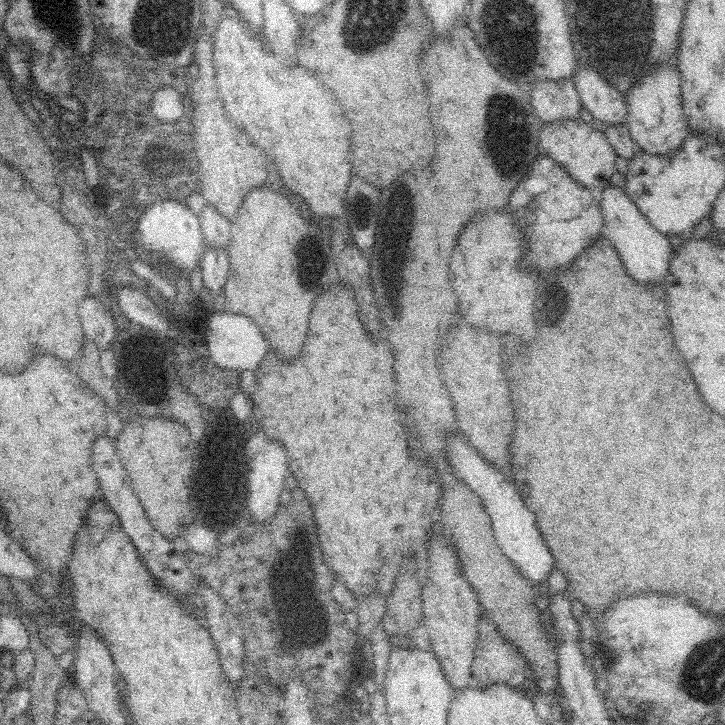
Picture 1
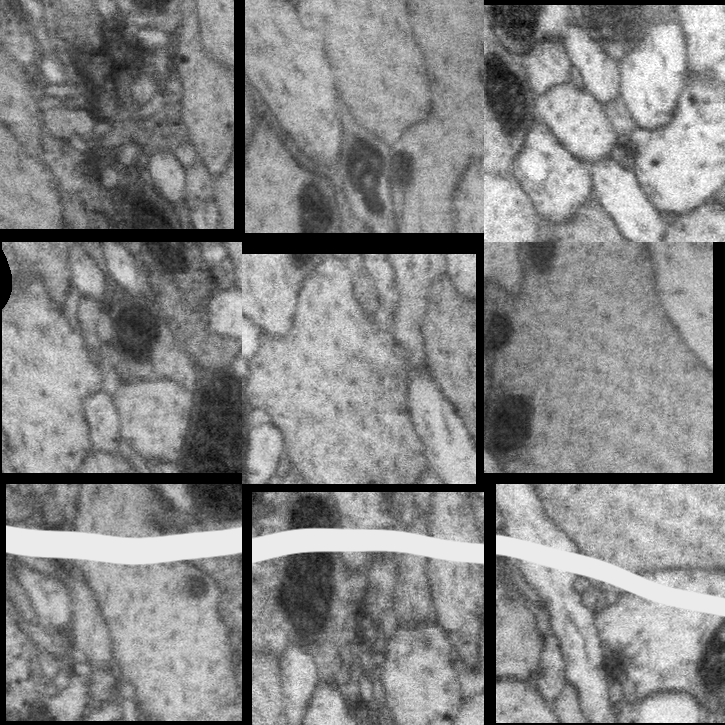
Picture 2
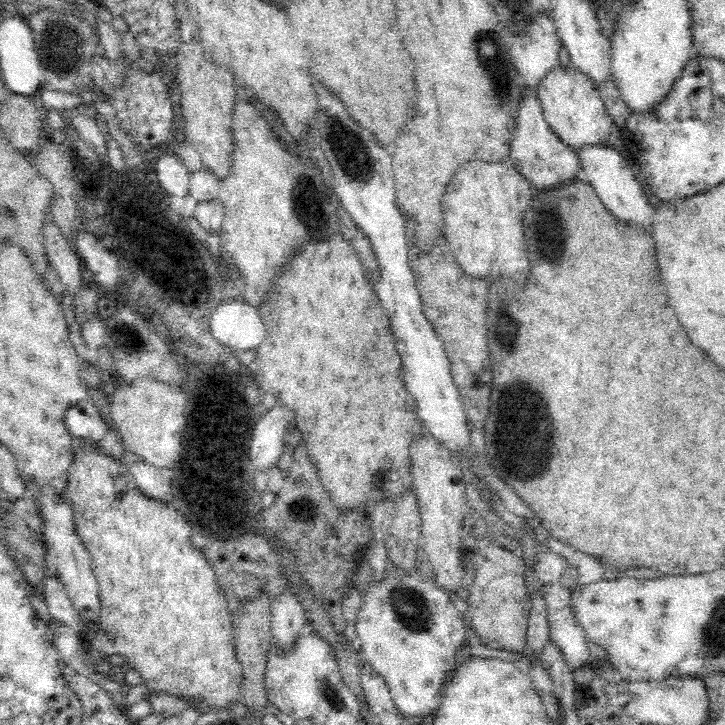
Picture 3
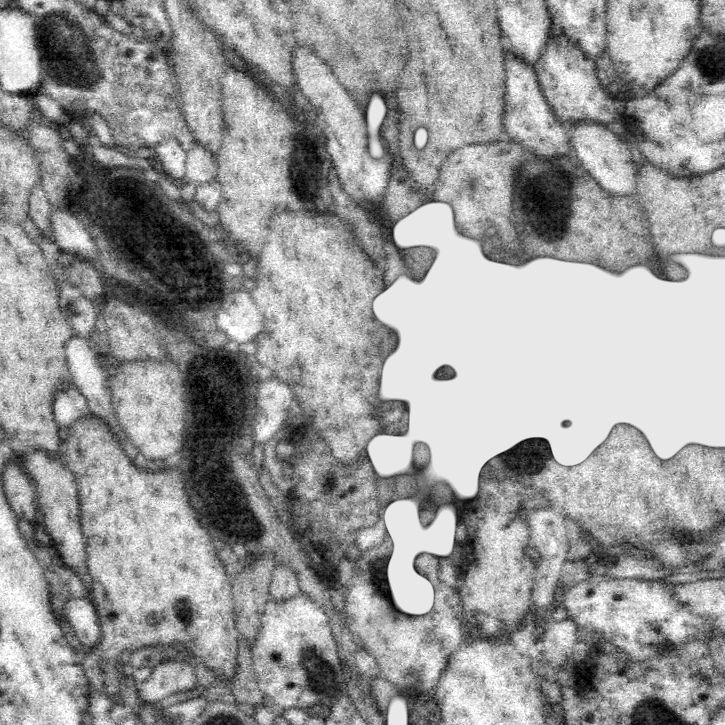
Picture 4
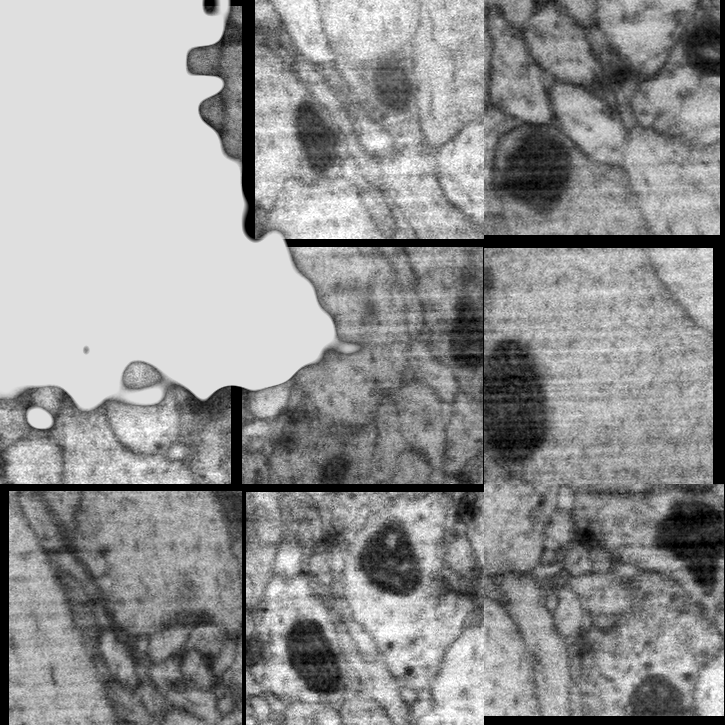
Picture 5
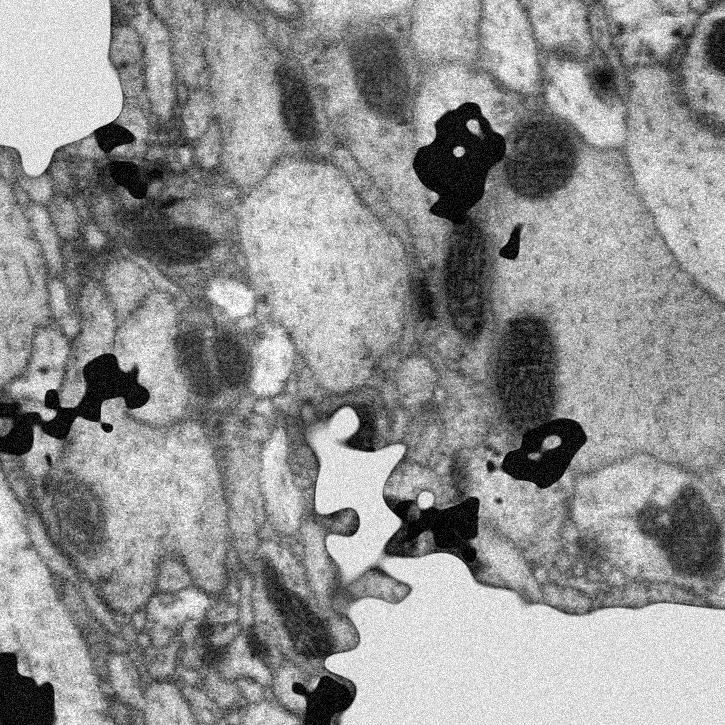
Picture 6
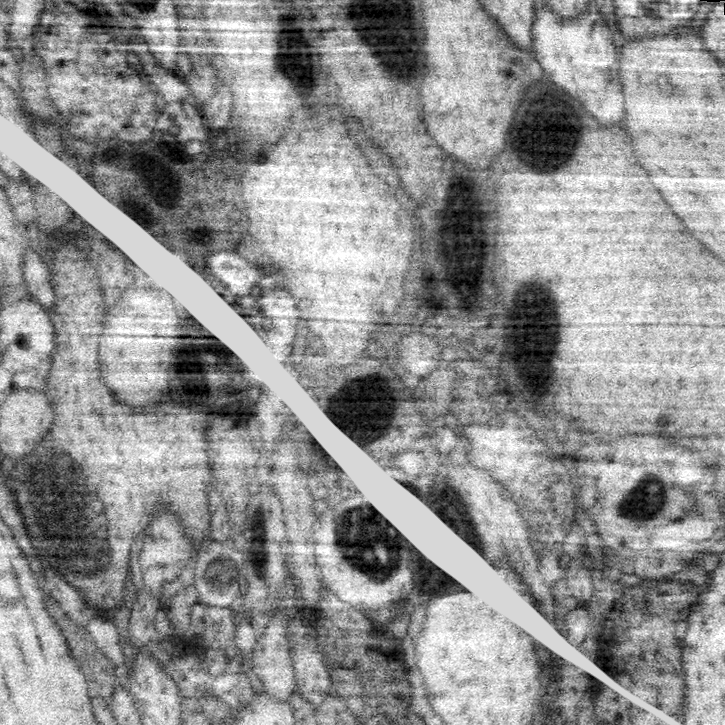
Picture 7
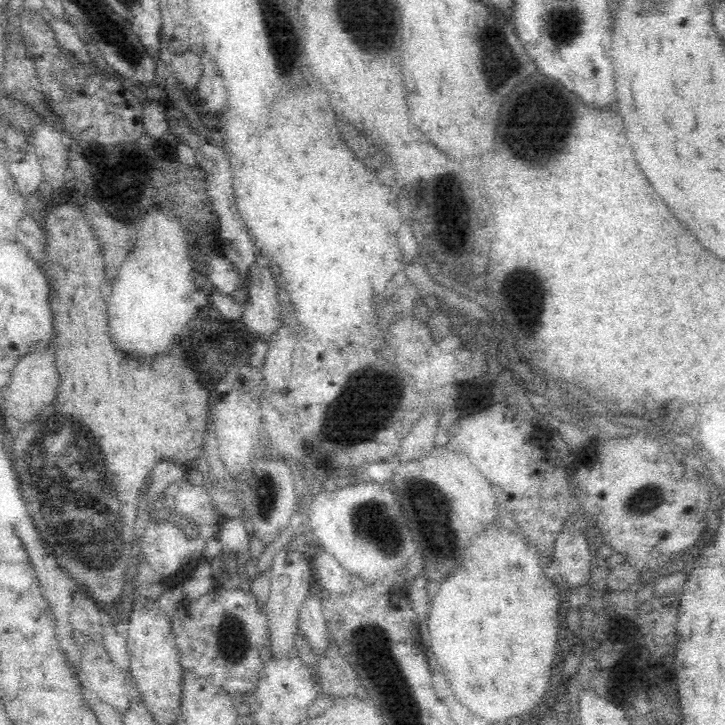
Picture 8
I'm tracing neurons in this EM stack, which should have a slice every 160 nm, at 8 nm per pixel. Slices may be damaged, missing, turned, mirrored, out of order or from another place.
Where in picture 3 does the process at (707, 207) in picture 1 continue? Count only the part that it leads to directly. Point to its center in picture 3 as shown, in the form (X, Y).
(680, 150)

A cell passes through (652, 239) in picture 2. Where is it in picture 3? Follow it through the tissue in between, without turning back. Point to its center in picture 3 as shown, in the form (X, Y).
(609, 172)

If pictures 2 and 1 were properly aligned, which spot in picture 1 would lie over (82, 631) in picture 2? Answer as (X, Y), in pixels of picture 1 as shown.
(78, 621)

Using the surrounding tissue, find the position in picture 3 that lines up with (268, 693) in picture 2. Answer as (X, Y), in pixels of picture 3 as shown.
(259, 675)

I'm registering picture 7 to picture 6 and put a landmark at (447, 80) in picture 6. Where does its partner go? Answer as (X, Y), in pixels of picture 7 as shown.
(460, 64)

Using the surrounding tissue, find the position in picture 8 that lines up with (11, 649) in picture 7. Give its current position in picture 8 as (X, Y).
(17, 641)

